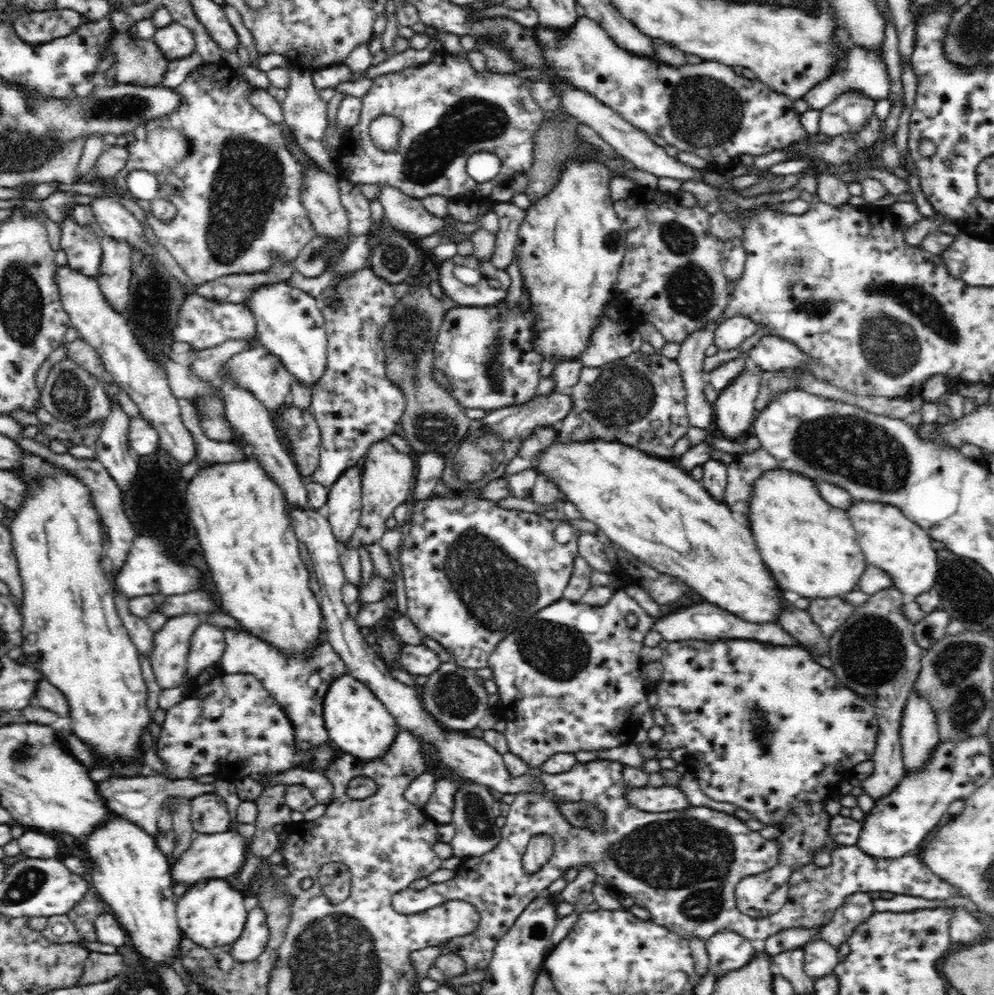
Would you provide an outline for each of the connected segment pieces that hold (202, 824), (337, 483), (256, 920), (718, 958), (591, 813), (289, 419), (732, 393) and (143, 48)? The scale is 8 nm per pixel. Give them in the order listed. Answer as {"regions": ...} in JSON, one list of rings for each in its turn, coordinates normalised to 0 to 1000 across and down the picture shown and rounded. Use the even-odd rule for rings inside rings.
{"regions":[[[[205,797],[189,804],[191,827],[200,838],[225,836],[232,828],[228,808],[218,797]]],[[[350,467],[331,488],[327,518],[342,545],[348,545],[359,531],[363,516],[365,469]]],[[[256,909],[249,915],[243,935],[234,948],[234,959],[238,965],[256,965],[267,955],[271,944],[268,914]]],[[[732,932],[720,934],[711,941],[709,948],[718,979],[744,971],[758,961],[760,955],[760,947]]],[[[561,801],[558,807],[561,819],[575,830],[589,832],[598,838],[608,838],[614,834],[611,816],[594,804]]],[[[290,408],[286,414],[286,429],[298,451],[296,462],[302,477],[314,478],[322,468],[323,434],[312,412],[304,413]]],[[[755,364],[724,392],[719,402],[719,430],[724,438],[744,441],[756,427],[761,412],[761,400],[767,390],[767,380],[773,374],[765,365]]],[[[116,33],[109,53],[116,52],[117,60],[109,70],[109,78],[118,84],[151,86],[162,77],[169,60],[158,51],[151,40]]]]}

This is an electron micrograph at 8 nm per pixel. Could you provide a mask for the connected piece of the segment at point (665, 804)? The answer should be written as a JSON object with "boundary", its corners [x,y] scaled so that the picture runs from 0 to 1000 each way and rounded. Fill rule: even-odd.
{"boundary":[[[630,789],[625,791],[625,801],[634,811],[650,815],[682,814],[692,810],[691,800],[682,791]]]}

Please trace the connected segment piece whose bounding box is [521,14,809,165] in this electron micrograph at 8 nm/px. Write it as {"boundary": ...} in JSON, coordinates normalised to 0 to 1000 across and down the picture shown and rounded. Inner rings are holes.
{"boundary":[[[590,14],[580,16],[574,25],[564,29],[542,22],[526,30],[524,36],[534,37],[542,50],[545,78],[535,82],[535,97],[553,125],[571,125],[575,121],[576,117],[571,114],[566,102],[566,90],[571,88],[595,94],[640,128],[654,136],[667,137],[672,145],[679,146],[684,152],[703,155],[710,159],[713,166],[743,161],[751,154],[759,157],[789,150],[805,138],[814,137],[804,124],[804,115],[797,109],[797,99],[763,78],[742,76],[734,65],[707,60],[688,68],[676,68],[670,63],[640,56],[628,50],[600,19]]]}

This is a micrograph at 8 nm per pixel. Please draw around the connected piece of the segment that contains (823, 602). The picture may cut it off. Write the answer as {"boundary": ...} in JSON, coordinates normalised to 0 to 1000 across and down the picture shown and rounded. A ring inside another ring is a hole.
{"boundary":[[[843,599],[839,601],[823,600],[813,603],[811,613],[813,617],[816,617],[816,622],[823,628],[827,639],[832,642],[857,613],[857,608]]]}

